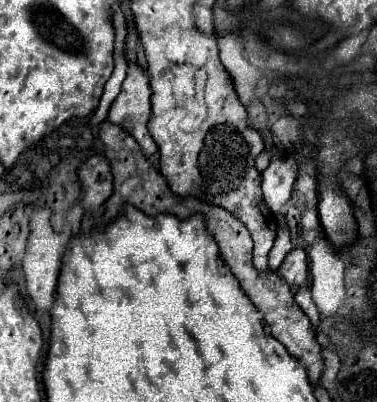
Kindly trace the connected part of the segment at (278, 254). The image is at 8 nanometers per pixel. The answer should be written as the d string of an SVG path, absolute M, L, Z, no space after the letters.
M280 218L280 230L278 230L278 236L276 236L274 246L270 250L270 270L278 270L278 266L282 264L284 256L290 250L292 250L292 242L290 242L290 236L288 236L288 228L286 228L284 218Z

